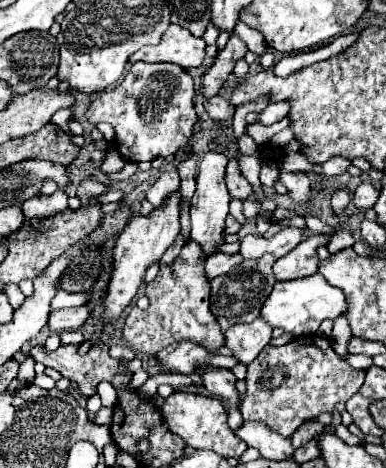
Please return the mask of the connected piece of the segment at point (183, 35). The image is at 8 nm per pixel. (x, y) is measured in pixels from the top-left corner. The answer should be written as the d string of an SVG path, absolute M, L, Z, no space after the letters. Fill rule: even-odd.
M170 25L158 45L138 49L130 61L146 63L176 63L184 69L200 67L206 57L206 43L202 37L194 37L190 31L178 25Z

